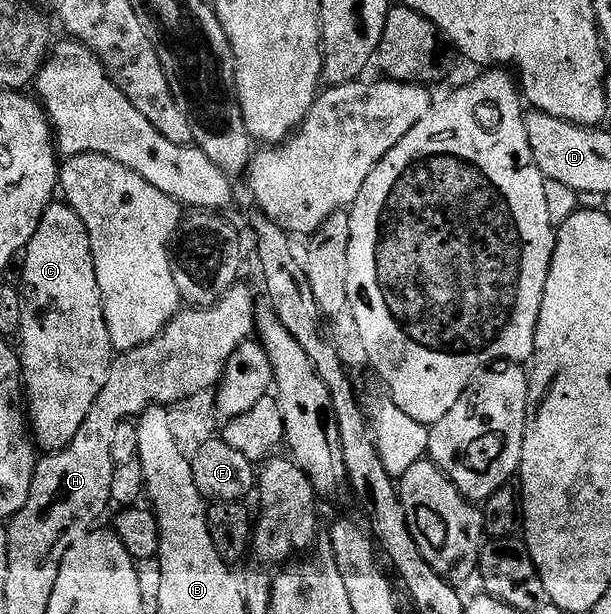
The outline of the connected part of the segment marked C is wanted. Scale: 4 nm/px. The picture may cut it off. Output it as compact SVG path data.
M64 201L53 202L51 207L46 208L42 221L36 224L36 232L32 234L32 240L29 241L26 250L23 252L23 257L26 261L26 269L24 270L24 282L22 284L22 323L18 336L18 344L20 343L18 354L22 372L22 387L26 392L26 415L30 420L30 434L35 446L41 452L55 453L67 449L70 441L74 441L74 433L78 433L78 429L82 429L82 421L86 421L86 413L90 413L90 405L94 405L102 385L106 385L106 377L108 376L108 370L112 367L114 352L110 341L110 333L106 329L106 317L104 316L104 306L100 300L98 277L96 276L94 257L90 249L90 237L82 217L78 217L75 209L69 207L67 202Z

